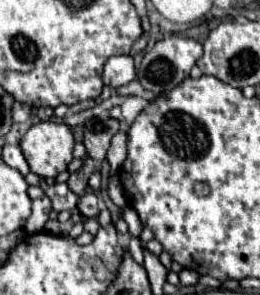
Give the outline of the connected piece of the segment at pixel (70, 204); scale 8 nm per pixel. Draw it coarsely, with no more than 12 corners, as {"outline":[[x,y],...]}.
{"outline":[[66,184],[40,187],[56,212],[74,210],[78,196]]}

